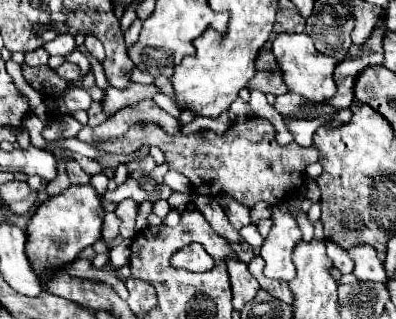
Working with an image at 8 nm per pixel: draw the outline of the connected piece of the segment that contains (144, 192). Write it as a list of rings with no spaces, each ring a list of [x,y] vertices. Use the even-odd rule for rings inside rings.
[[[129,176],[129,180],[123,184],[123,186],[117,186],[113,192],[105,192],[105,200],[109,200],[109,202],[115,202],[115,204],[119,204],[121,200],[125,200],[125,198],[131,198],[131,200],[135,200],[137,204],[141,204],[141,202],[145,202],[145,200],[149,200],[149,202],[155,202],[155,200],[159,200],[159,198],[169,198],[169,188],[165,186],[165,184],[161,184],[161,186],[153,186],[153,184],[147,184],[147,182],[139,182],[139,180],[135,180],[133,176]]]

